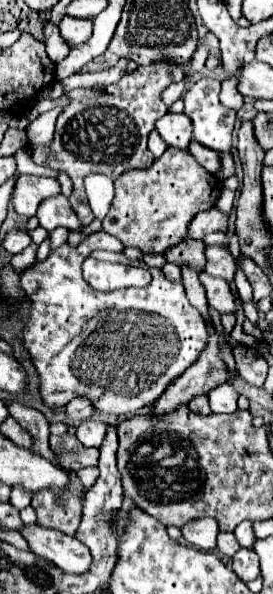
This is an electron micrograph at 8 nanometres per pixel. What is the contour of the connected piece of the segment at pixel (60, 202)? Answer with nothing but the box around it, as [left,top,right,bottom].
[36,194,80,232]

